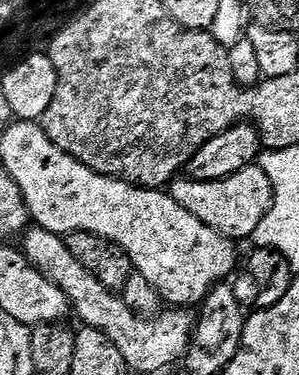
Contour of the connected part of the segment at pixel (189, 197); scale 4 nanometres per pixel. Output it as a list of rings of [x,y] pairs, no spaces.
[[[258,167],[243,168],[215,182],[193,181],[188,177],[181,177],[170,184],[169,195],[201,224],[228,239],[250,238],[270,209],[273,196],[271,181],[265,171]]]

